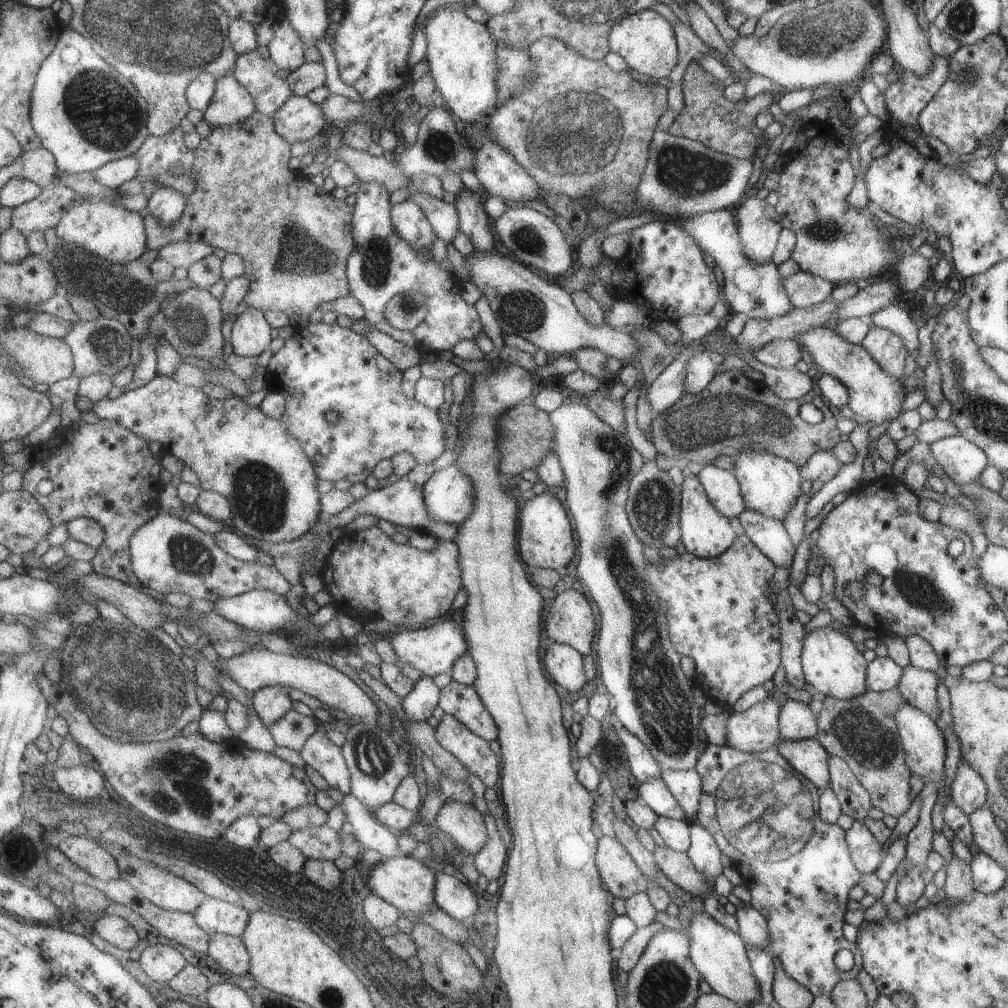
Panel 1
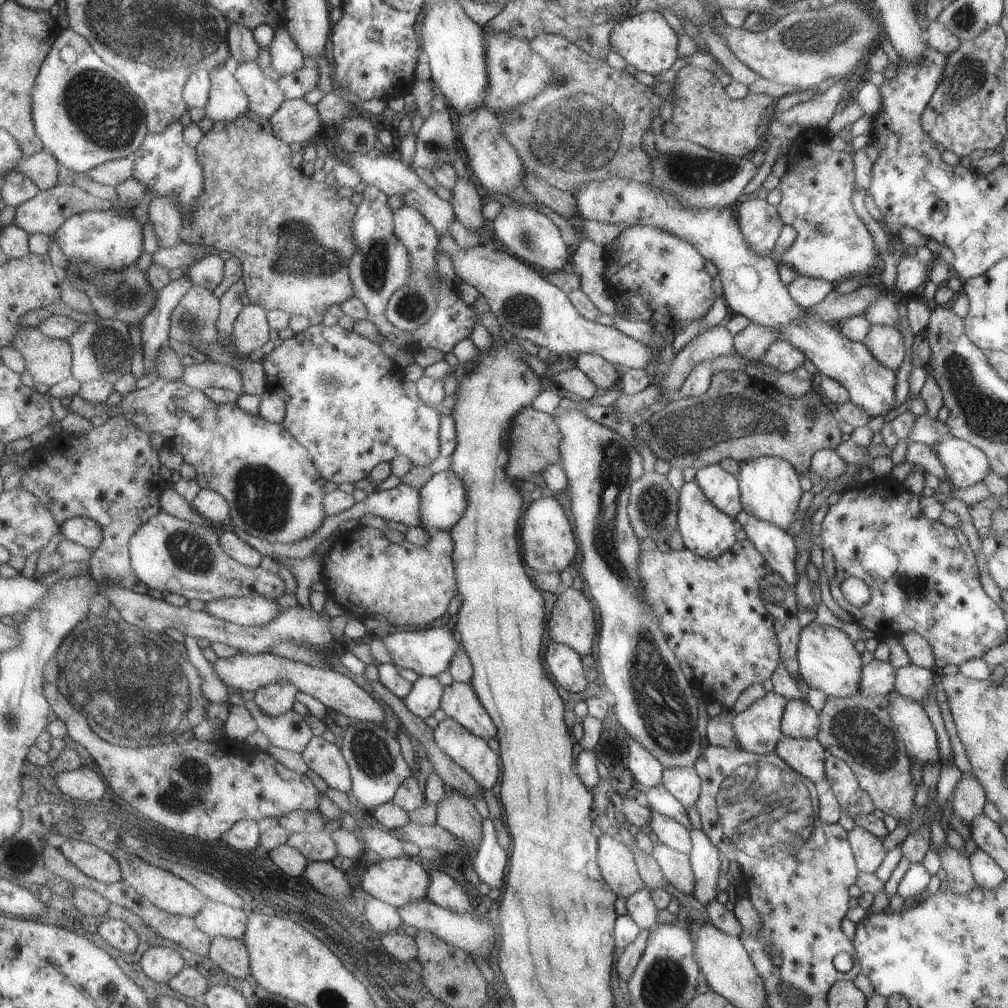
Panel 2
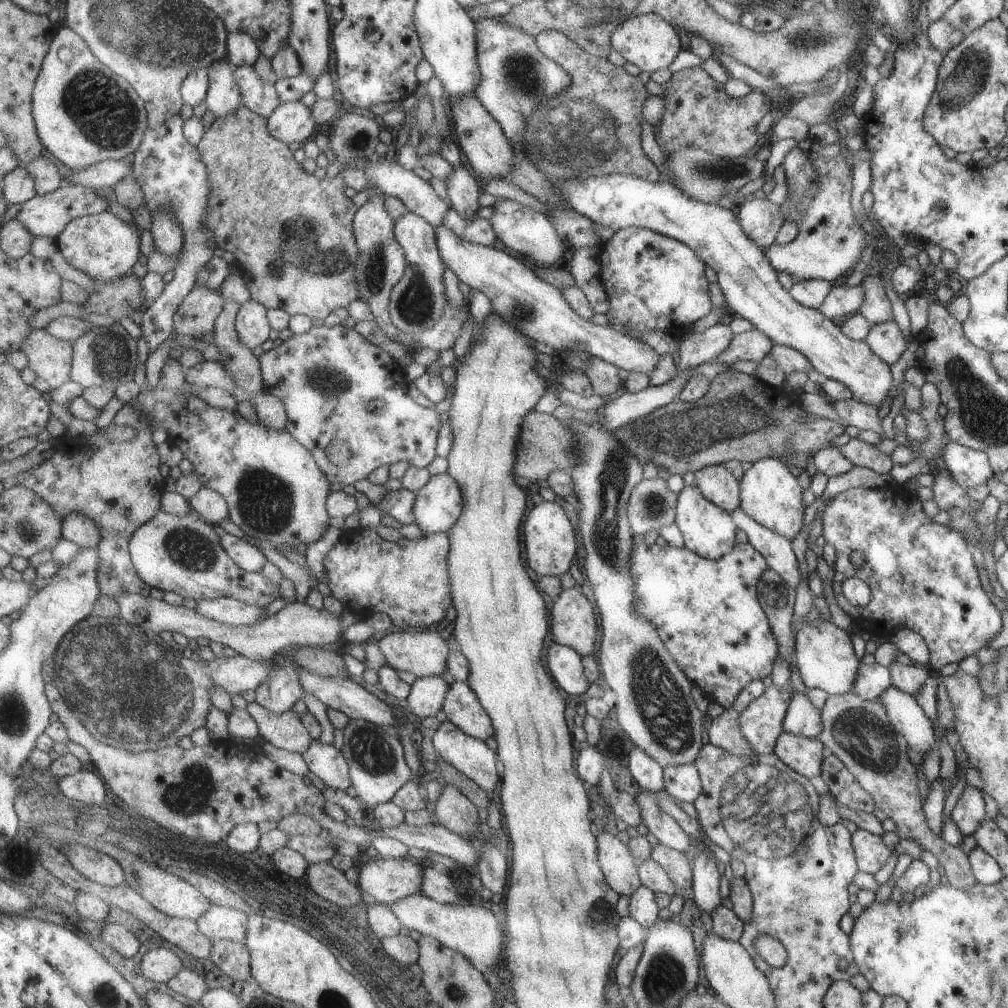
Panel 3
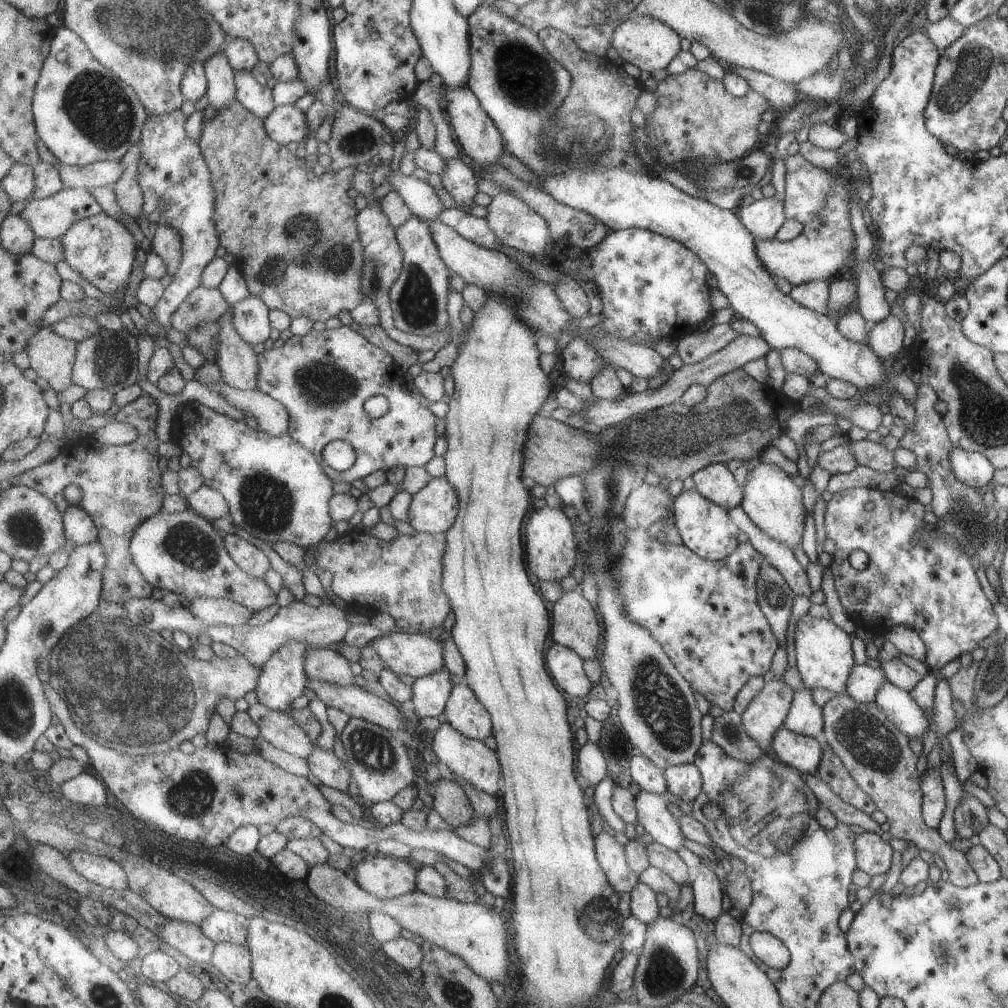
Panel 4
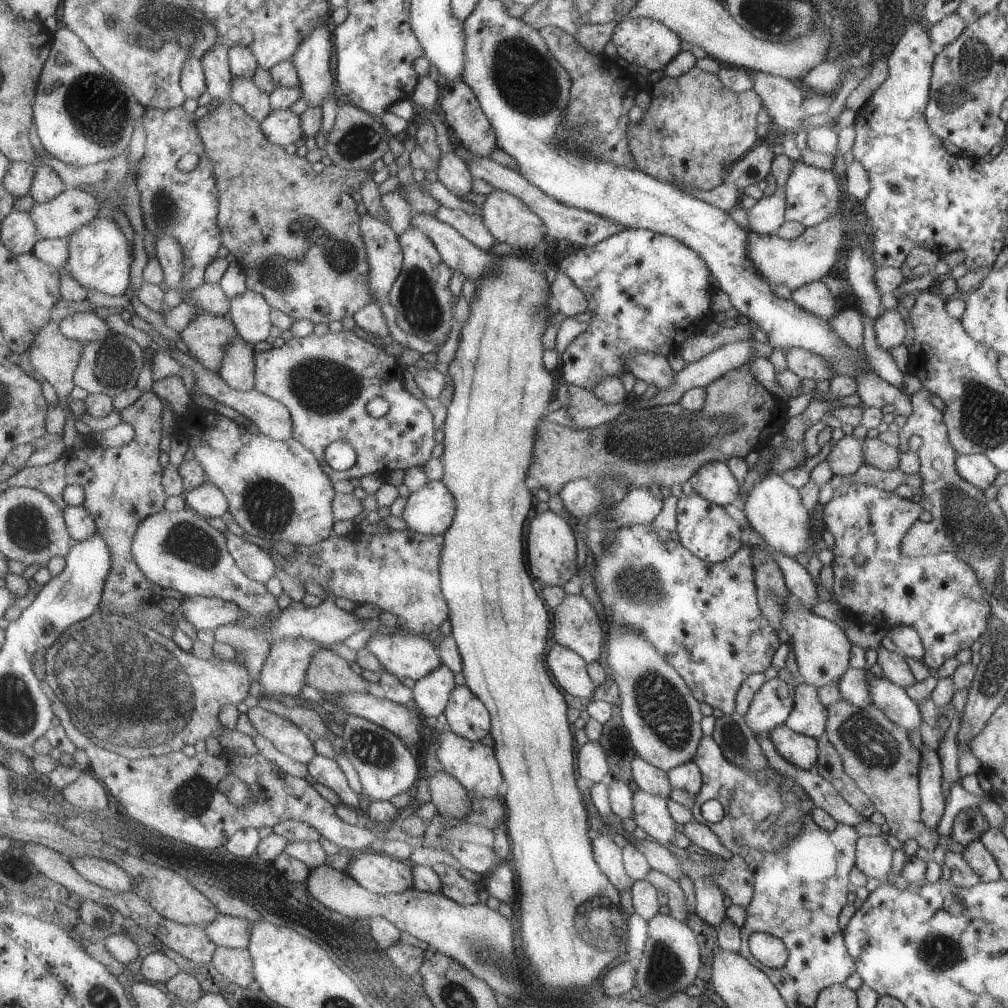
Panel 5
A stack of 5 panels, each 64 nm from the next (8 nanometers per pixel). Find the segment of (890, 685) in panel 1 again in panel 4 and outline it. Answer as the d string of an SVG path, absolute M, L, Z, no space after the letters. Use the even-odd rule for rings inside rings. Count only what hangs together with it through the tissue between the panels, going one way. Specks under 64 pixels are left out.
M854 665L845 684L844 694L851 696L862 704L875 700L875 694L882 683L886 681L882 668L873 669L868 665Z

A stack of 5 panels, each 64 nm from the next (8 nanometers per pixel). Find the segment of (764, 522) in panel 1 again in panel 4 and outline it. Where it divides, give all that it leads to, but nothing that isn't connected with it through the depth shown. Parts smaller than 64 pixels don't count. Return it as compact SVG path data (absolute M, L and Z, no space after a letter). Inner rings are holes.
M741 505L727 510L740 530L748 534L749 543L761 554L769 563L780 571L786 584L794 591L796 596L804 595L811 597L814 590L810 587L806 568L795 557L795 554L785 544L774 540L768 533L762 532L750 517L744 512Z

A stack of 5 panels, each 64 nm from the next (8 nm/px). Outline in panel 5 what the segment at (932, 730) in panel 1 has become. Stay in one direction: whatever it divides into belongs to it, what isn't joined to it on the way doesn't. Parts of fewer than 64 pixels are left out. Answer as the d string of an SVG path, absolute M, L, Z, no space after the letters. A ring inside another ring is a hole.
M870 675L867 680L871 703L876 705L885 715L908 732L919 729L923 721L918 703L914 702L905 688L894 684L891 680Z

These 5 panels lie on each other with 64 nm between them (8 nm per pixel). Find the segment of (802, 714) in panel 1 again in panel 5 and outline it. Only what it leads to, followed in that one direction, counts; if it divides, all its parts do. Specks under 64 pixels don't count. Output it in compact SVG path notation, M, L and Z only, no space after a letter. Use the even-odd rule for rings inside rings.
M800 682L795 688L795 703L786 726L794 732L818 740L826 732L828 711L818 699L818 687Z

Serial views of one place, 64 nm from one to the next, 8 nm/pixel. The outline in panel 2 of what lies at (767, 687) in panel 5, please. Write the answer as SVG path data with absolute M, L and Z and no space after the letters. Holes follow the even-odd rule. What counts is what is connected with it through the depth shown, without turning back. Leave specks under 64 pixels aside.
M768 691L737 713L733 720L733 731L742 750L757 755L775 750L783 735L781 720L788 701L776 691Z

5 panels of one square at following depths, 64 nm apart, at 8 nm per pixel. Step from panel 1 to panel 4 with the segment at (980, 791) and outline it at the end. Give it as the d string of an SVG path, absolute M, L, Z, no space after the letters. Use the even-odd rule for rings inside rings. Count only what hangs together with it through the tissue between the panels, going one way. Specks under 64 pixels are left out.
M967 794L954 813L955 829L958 838L976 841L979 832L989 825L987 808L976 797Z

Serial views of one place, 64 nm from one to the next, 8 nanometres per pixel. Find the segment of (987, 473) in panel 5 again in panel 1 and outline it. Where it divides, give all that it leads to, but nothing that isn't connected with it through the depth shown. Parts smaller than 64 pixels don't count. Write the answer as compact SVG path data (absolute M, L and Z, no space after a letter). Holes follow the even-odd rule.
M952 435L937 440L930 446L935 460L944 468L952 482L958 485L978 482L981 472L989 465L986 453L973 442L966 440L962 435Z

